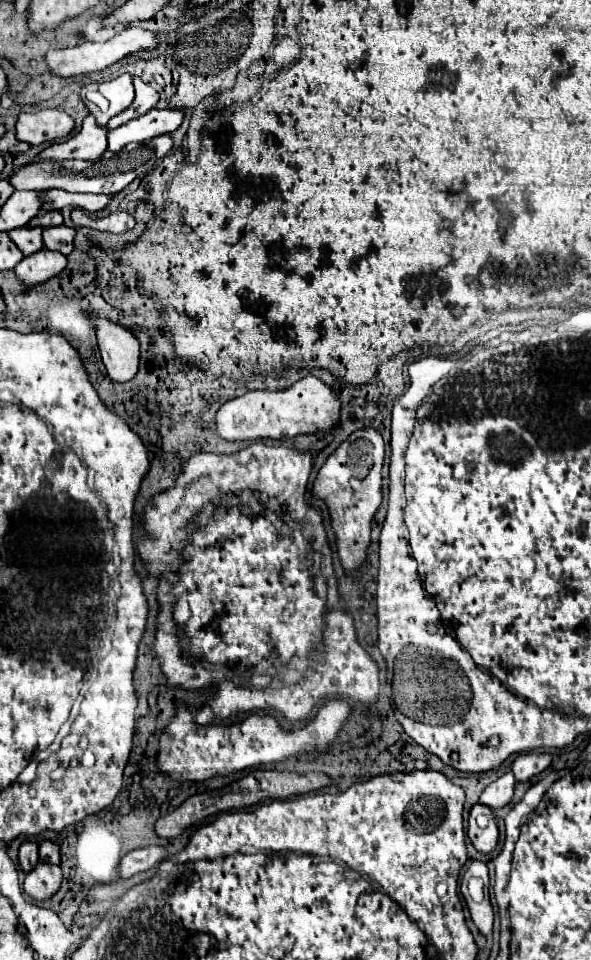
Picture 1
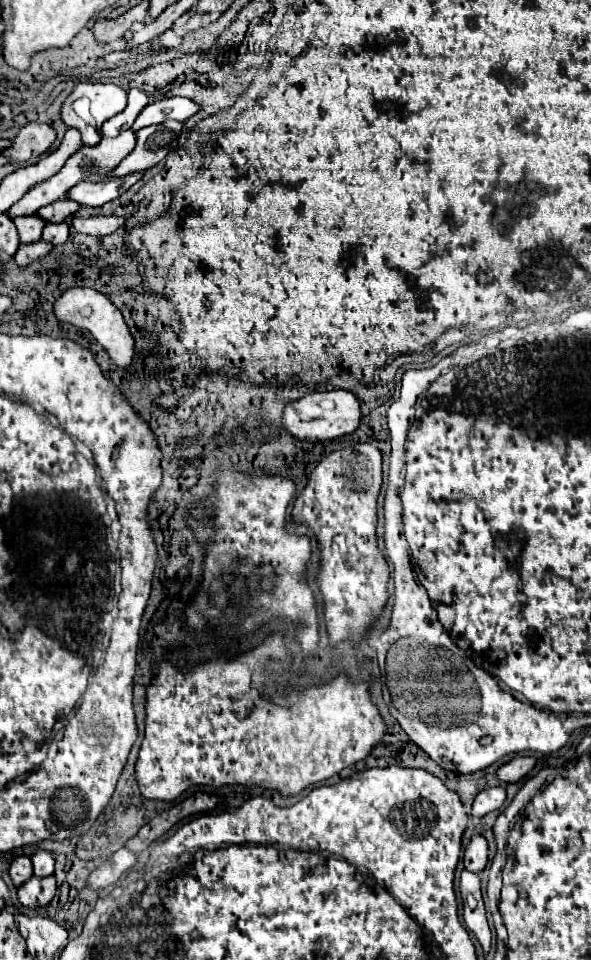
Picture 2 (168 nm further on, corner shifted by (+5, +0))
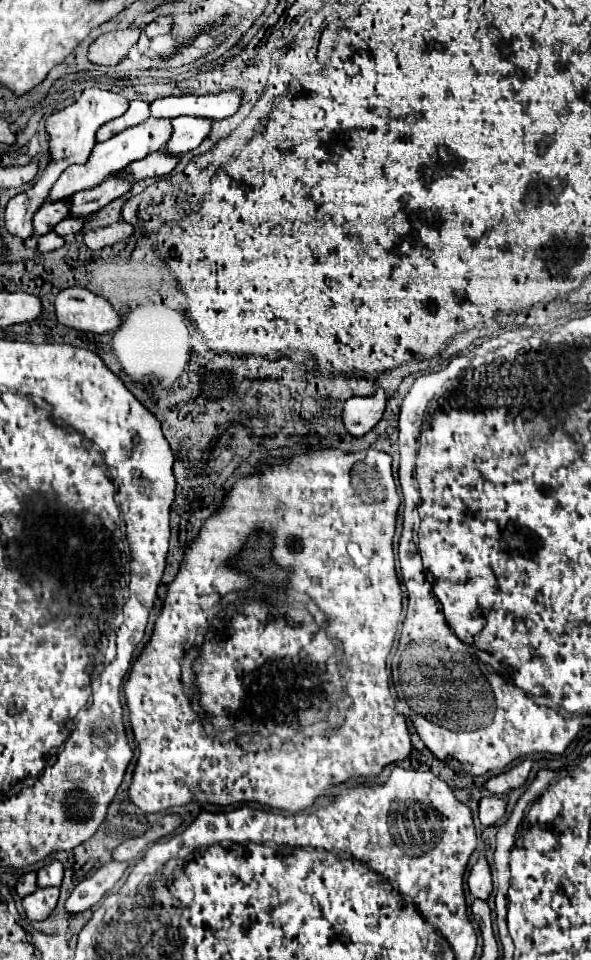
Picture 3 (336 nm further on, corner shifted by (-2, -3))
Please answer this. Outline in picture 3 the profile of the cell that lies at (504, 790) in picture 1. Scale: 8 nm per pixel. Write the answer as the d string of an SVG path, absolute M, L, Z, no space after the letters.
M490 795L480 801L480 823L484 827L498 823L504 817L504 813L506 813L506 801L502 797Z

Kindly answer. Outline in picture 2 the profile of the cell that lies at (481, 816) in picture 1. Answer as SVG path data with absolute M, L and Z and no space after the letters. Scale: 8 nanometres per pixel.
M479 834L473 836L471 844L469 844L467 850L465 850L463 864L465 864L467 870L471 870L471 872L475 872L475 874L483 872L483 868L485 868L485 864L487 864L487 840L485 840L483 836L479 836Z

